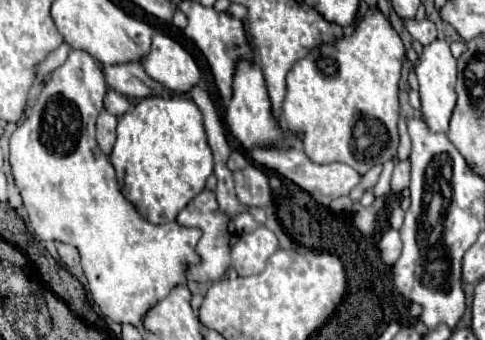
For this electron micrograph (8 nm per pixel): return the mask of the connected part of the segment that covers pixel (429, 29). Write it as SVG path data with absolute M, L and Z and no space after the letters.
M424 19L424 21L404 21L404 25L410 31L410 35L416 41L420 41L422 45L430 45L436 39L436 33L438 33L436 25L428 19Z

